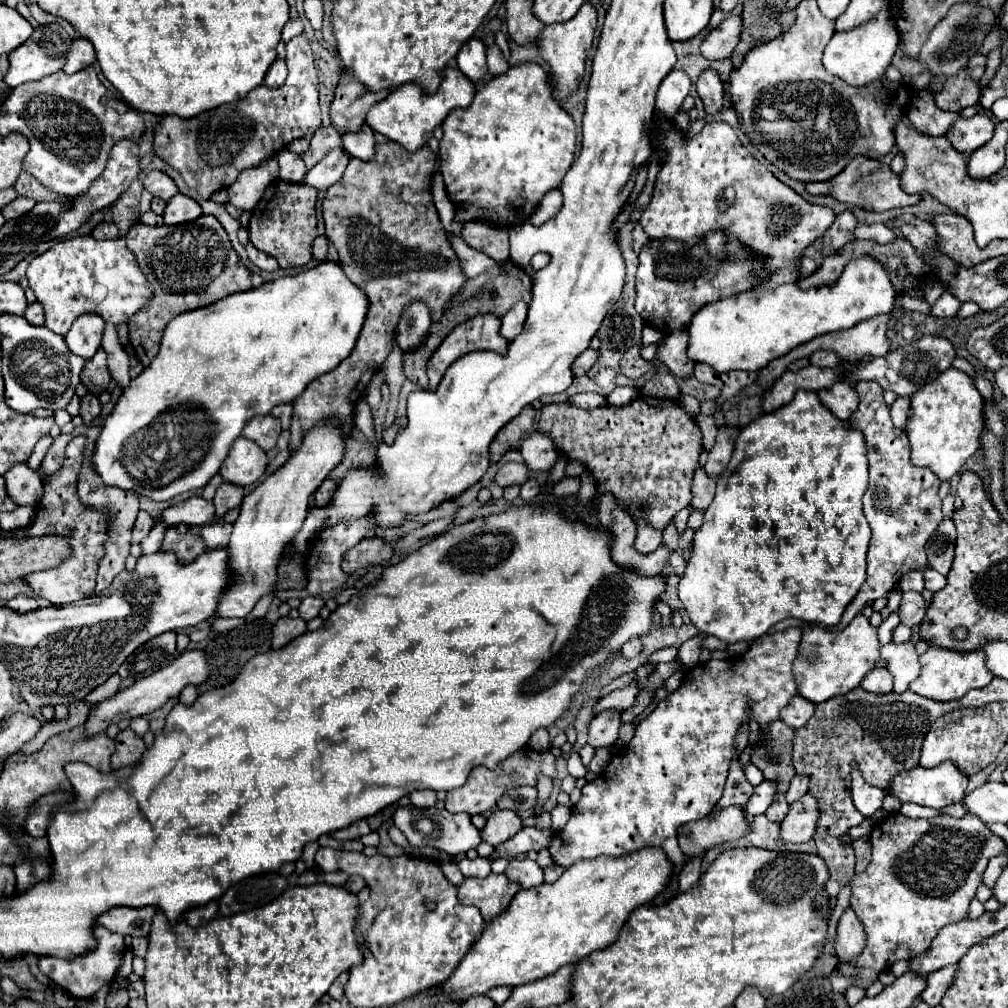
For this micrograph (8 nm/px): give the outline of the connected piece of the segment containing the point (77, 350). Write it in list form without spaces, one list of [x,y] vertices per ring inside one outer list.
[[[82,314],[72,324],[70,332],[64,336],[66,344],[72,354],[82,358],[92,358],[102,344],[104,332],[104,318],[98,314]]]

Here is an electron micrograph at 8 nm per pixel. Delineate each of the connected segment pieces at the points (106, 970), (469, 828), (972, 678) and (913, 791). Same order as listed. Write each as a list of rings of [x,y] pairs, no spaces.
[[[94,926],[92,932],[96,938],[96,948],[92,952],[86,952],[72,960],[64,960],[64,958],[56,958],[56,956],[40,956],[38,958],[40,972],[44,976],[48,976],[54,984],[58,984],[66,992],[70,992],[74,998],[92,998],[102,988],[102,984],[108,982],[116,974],[120,960],[124,956],[124,938],[120,934],[108,932],[102,926]]]
[[[440,810],[440,834],[430,836],[436,836],[440,850],[448,854],[464,854],[482,842],[480,830],[476,830],[468,814],[450,814],[446,810]]]
[[[930,646],[922,656],[920,656],[922,672],[920,676],[910,684],[910,690],[918,696],[948,702],[948,700],[958,700],[962,698],[968,690],[974,688],[984,688],[994,676],[990,670],[984,666],[984,652],[982,650],[972,650],[972,652],[958,652],[958,650],[948,650],[948,648],[938,648]]]
[[[948,760],[932,770],[916,766],[900,772],[900,776],[896,776],[892,782],[890,794],[894,792],[900,802],[914,802],[940,810],[948,804],[960,802],[966,794],[966,786],[968,776],[964,776],[964,772],[960,772],[960,768]]]

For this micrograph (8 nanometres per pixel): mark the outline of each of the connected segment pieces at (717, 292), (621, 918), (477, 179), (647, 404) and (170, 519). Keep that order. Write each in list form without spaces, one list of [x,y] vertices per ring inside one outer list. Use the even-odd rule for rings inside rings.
[[[712,232],[700,248],[682,248],[676,242],[648,242],[640,252],[636,274],[636,312],[662,334],[686,330],[692,316],[706,304],[744,292],[760,278],[760,264],[736,240],[728,242],[722,232]]]
[[[642,848],[640,852],[632,852],[628,856],[598,856],[592,860],[580,860],[564,870],[564,874],[552,884],[540,884],[536,888],[520,890],[508,910],[500,914],[498,920],[486,924],[482,936],[476,940],[464,962],[456,968],[456,972],[440,984],[436,990],[448,994],[454,1002],[464,1002],[474,994],[486,994],[494,986],[520,986],[542,980],[544,976],[554,974],[558,968],[578,962],[588,954],[610,946],[618,938],[618,930],[626,922],[628,914],[642,906],[650,904],[664,888],[668,888],[668,880],[672,880],[674,868],[664,856],[662,848]]]
[[[524,62],[510,66],[506,74],[492,78],[486,86],[476,91],[468,108],[452,110],[442,122],[444,138],[440,142],[442,176],[450,200],[456,204],[456,220],[482,220],[498,226],[512,226],[528,220],[528,214],[540,204],[544,194],[558,188],[576,150],[576,126],[572,116],[552,100],[552,88],[548,88],[548,74],[536,62]],[[510,208],[522,210],[526,216],[510,214]]]
[[[640,396],[628,406],[582,410],[570,404],[542,408],[538,428],[548,432],[566,458],[580,460],[596,478],[598,490],[612,492],[626,508],[646,506],[648,522],[664,530],[674,514],[692,502],[690,486],[702,450],[702,432],[676,404],[678,400]]]
[[[192,496],[176,506],[166,508],[160,522],[168,526],[200,526],[210,522],[214,516],[216,512],[210,500],[204,500],[202,496]]]

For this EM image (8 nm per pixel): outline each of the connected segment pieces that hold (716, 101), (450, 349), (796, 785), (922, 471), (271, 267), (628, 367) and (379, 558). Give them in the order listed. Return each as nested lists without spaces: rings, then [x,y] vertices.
[[[708,68],[700,72],[700,78],[696,82],[698,88],[698,96],[704,102],[704,108],[708,114],[714,114],[722,108],[722,96],[724,96],[724,88],[722,88],[722,80],[718,76],[716,70]]]
[[[482,314],[462,322],[450,332],[448,338],[444,338],[444,342],[428,360],[428,390],[436,390],[446,368],[460,356],[476,350],[494,350],[504,356],[506,348],[508,340],[500,336],[500,318],[492,314]]]
[[[794,776],[790,782],[790,788],[786,792],[786,800],[792,806],[796,800],[800,800],[800,796],[804,796],[808,792],[808,778],[806,776]]]
[[[856,382],[854,390],[860,404],[848,424],[864,434],[868,448],[870,482],[864,494],[864,516],[872,528],[872,540],[868,548],[868,580],[844,610],[842,622],[830,630],[842,630],[868,602],[886,596],[908,570],[926,566],[924,546],[944,518],[940,512],[942,500],[938,496],[940,478],[934,472],[928,472],[928,468],[916,468],[910,462],[908,436],[892,424],[890,408],[882,400],[880,384]]]
[[[252,244],[246,246],[246,252],[248,252],[250,262],[252,262],[254,266],[258,266],[260,270],[264,270],[264,272],[276,272],[276,270],[278,270],[278,262],[276,262],[272,256],[268,256],[266,252],[260,252],[258,248],[254,248]]]
[[[635,345],[629,348],[623,355],[620,365],[625,376],[633,381],[637,381],[647,371],[655,367],[655,359],[647,362],[640,354],[641,345]]]
[[[380,536],[364,538],[360,544],[356,544],[354,548],[350,548],[344,554],[342,570],[352,574],[354,570],[368,566],[368,564],[384,564],[390,560],[384,556],[392,556],[392,548],[388,542],[384,542],[384,538],[380,538]]]

